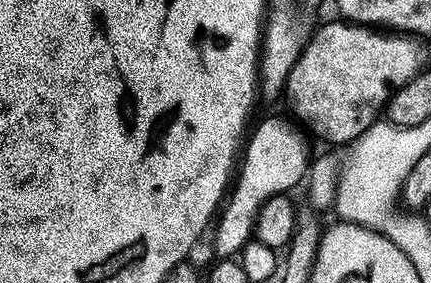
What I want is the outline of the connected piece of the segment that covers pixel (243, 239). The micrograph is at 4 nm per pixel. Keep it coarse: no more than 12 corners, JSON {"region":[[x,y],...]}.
{"region":[[296,121],[252,127],[213,228],[218,259],[252,239],[264,203],[308,175]]}

